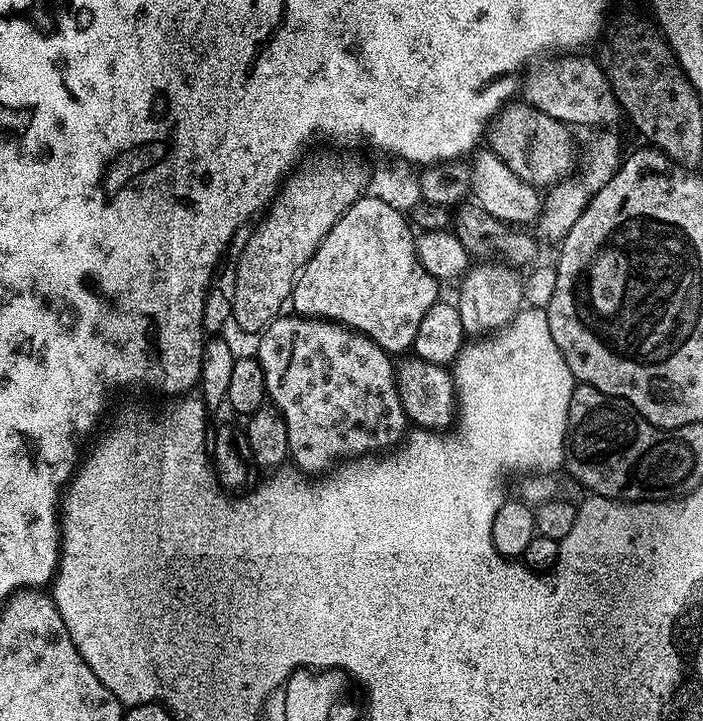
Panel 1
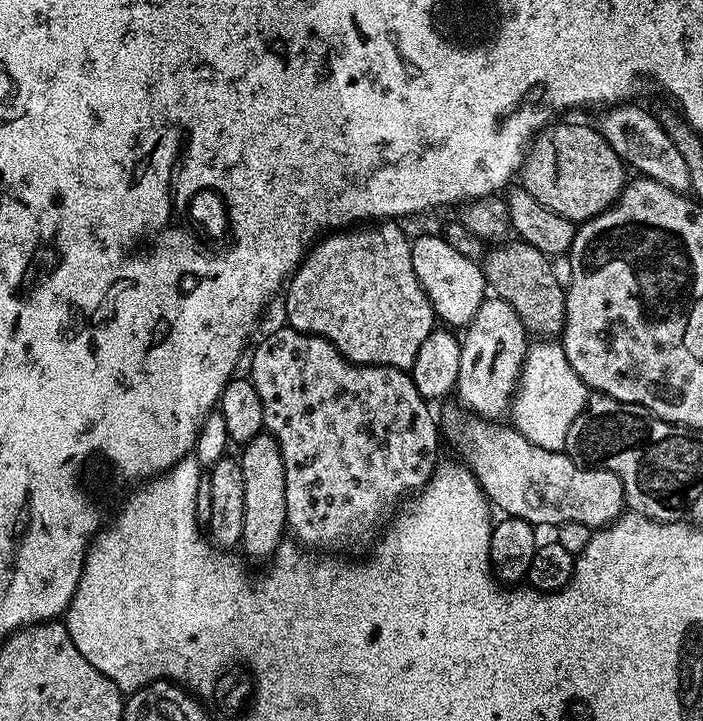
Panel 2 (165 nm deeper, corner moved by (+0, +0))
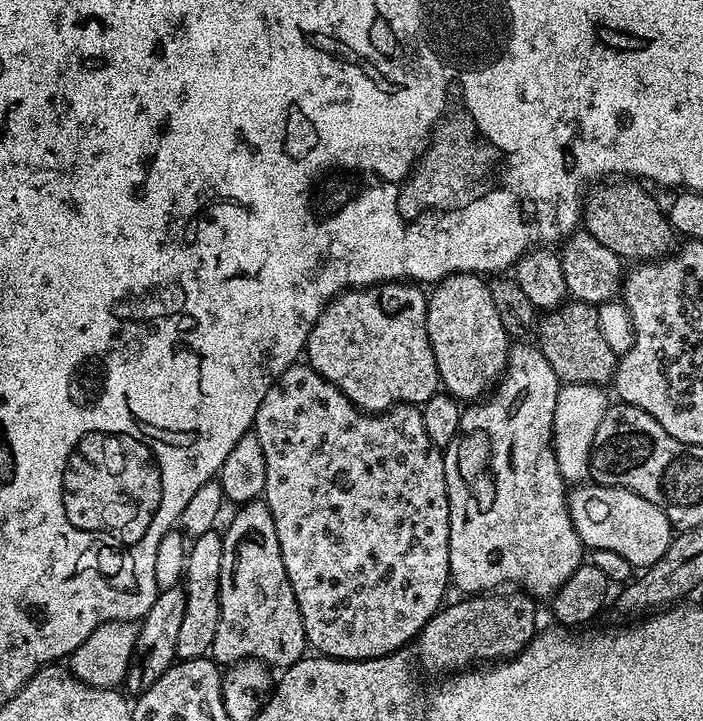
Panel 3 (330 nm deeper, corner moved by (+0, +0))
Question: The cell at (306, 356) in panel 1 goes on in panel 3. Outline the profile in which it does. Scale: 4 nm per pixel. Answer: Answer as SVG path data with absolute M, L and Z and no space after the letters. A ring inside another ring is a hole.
M297 362L272 383L270 390L266 390L266 398L262 398L258 406L254 434L258 442L262 442L262 454L266 454L266 486L262 499L268 505L270 514L274 514L274 530L278 530L278 546L282 546L286 578L290 578L292 583L309 645L319 655L333 656L335 660L373 660L401 651L407 645L404 644L407 640L408 643L415 641L426 622L435 612L441 611L445 603L444 591L450 588L448 487L444 473L444 454L430 442L430 434L426 434L426 425L422 423L420 408L414 404L396 404L386 412L361 412L356 405L350 403L346 394L342 394L342 390L338 390L338 386L322 378L322 374L315 372L307 363Z

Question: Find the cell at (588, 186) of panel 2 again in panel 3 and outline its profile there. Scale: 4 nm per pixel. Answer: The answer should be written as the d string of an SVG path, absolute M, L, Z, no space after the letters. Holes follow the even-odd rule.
M632 178L600 182L587 193L582 204L583 231L598 238L602 246L614 250L614 254L618 254L625 261L652 262L669 255L674 248L674 231L665 209L662 206L660 209L659 202L643 187L647 188Z

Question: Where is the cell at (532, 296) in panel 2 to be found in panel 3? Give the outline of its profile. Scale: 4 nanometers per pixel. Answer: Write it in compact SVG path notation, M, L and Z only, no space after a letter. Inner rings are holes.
M569 299L553 311L545 311L538 320L540 353L550 362L550 370L565 384L607 385L616 375L618 352L608 345L600 329L600 316L595 307L581 300Z

